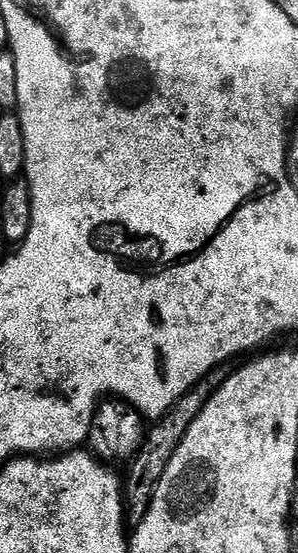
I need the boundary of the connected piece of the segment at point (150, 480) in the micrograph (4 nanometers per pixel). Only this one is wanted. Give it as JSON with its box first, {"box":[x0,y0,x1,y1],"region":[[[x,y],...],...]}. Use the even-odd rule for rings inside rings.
{"box":[123,368,227,530],"region":[[[224,368],[213,370],[208,377],[178,399],[167,413],[145,430],[145,438],[139,447],[139,451],[134,455],[132,461],[128,462],[126,473],[123,473],[123,492],[125,494],[125,524],[130,530],[137,529],[139,523],[147,515],[151,507],[151,499],[155,495],[155,487],[159,479],[163,479],[163,471],[167,471],[167,463],[171,463],[175,451],[179,451],[179,443],[183,443],[183,435],[187,435],[187,427],[195,423],[199,411],[203,411],[205,404],[209,402],[209,396],[223,384],[227,376]]]}

